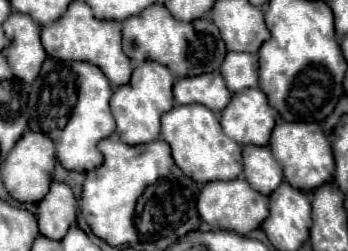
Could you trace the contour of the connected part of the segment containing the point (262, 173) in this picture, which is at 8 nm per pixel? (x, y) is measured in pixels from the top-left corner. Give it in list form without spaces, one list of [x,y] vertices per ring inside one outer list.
[[[243,146],[245,180],[253,190],[269,196],[283,182],[283,168],[275,162],[269,146]]]

